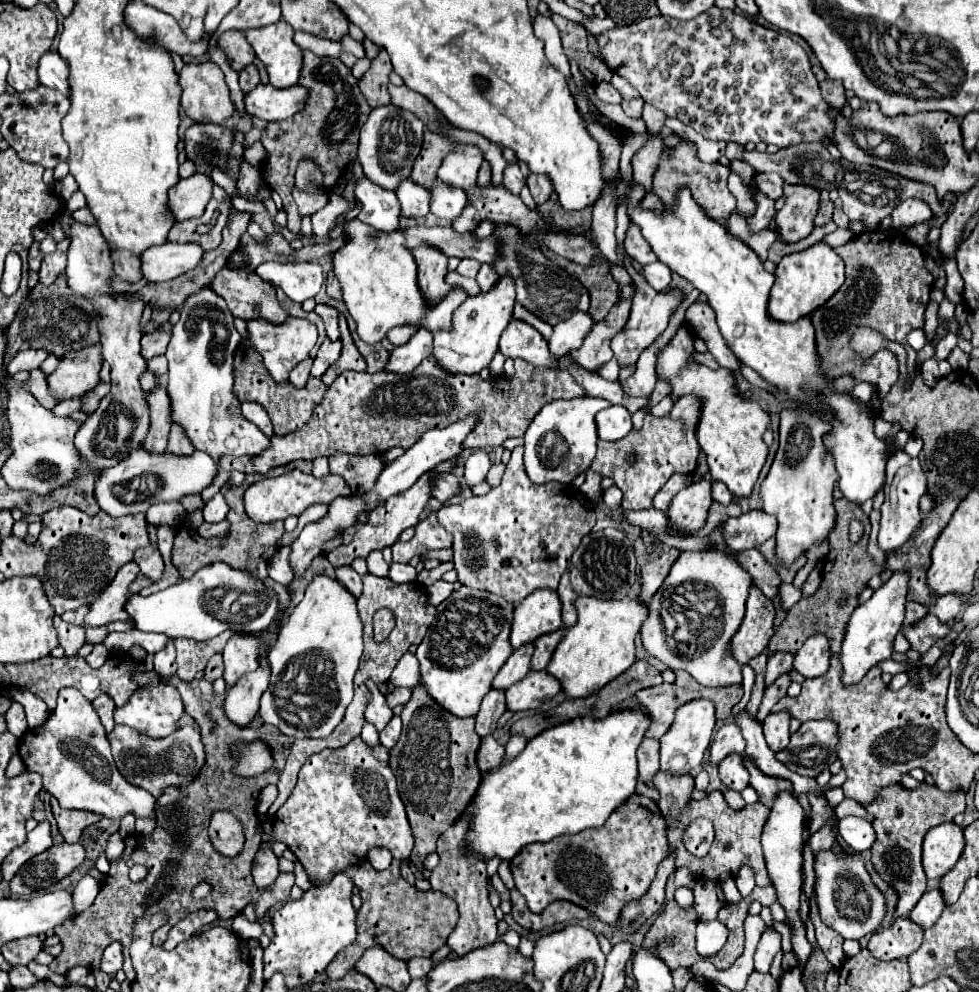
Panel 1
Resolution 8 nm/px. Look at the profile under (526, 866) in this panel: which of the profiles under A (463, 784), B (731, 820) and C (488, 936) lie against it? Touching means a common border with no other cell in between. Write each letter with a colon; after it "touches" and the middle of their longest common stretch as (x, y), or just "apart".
A: apart
B: touches (668, 839)
C: apart

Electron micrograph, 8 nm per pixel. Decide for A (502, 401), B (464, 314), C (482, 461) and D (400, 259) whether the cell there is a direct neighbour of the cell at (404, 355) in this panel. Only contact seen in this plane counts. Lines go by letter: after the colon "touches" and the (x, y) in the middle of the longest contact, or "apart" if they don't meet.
A: touches (408, 372)
B: touches (433, 343)
C: apart
D: touches (425, 328)

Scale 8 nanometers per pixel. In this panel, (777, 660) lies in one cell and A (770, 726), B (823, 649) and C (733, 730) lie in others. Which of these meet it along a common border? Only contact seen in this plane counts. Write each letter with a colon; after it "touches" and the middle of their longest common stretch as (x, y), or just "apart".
A: apart
B: touches (793, 660)
C: apart

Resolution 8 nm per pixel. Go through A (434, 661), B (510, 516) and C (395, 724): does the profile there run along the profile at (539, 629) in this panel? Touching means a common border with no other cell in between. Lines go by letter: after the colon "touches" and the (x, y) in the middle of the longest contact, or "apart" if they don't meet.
A: touches (512, 628)
B: touches (534, 590)
C: apart

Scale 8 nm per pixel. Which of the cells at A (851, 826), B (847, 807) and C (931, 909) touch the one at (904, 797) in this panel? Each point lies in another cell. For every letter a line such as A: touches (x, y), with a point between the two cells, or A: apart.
A: touches (874, 835)
B: touches (867, 812)
C: touches (917, 903)

